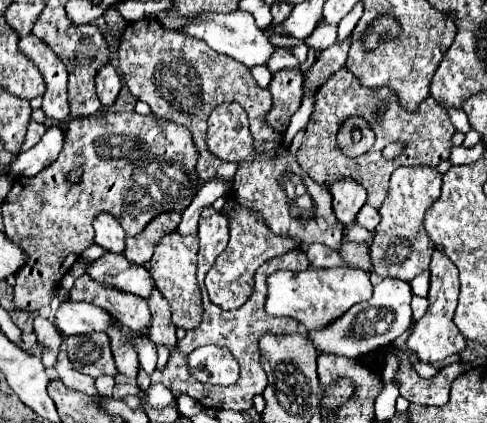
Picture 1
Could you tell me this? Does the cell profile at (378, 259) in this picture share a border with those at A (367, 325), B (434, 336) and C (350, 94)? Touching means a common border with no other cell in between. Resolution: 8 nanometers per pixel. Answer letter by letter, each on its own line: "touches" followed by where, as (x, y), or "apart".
A: touches (397, 279)
B: touches (430, 259)
C: touches (396, 169)

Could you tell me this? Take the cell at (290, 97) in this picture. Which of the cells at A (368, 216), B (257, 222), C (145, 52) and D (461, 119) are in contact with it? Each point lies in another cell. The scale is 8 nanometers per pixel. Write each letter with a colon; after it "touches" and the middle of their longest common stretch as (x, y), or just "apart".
A: apart
B: apart
C: touches (268, 111)
D: apart

